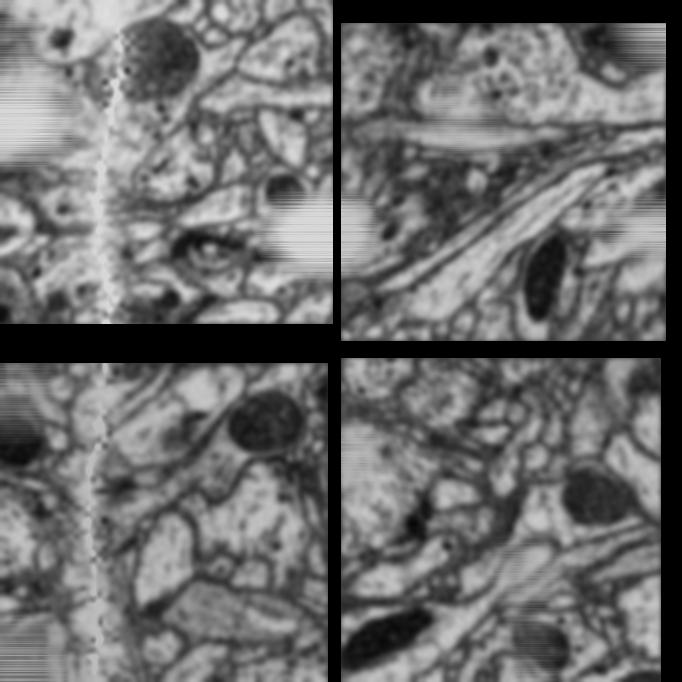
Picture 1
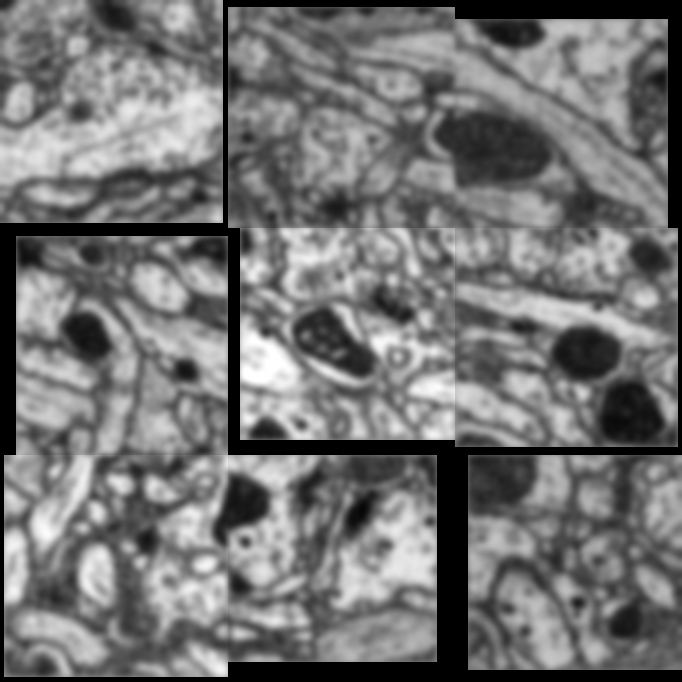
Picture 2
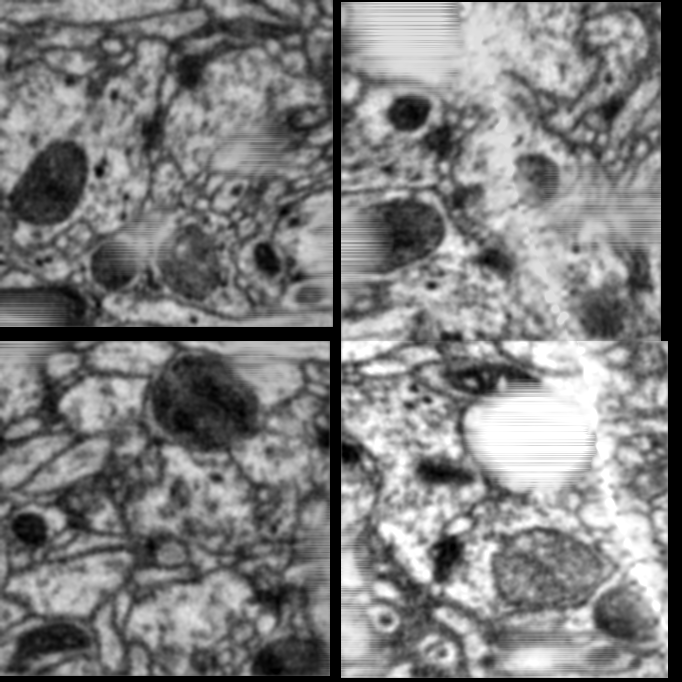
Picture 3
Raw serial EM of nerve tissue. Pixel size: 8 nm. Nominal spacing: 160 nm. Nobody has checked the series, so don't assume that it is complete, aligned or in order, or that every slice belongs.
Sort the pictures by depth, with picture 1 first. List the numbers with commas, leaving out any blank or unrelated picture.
1, 2, 3

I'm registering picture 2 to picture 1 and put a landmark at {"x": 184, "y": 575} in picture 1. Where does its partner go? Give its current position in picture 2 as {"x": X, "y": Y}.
{"x": 493, "y": 597}

